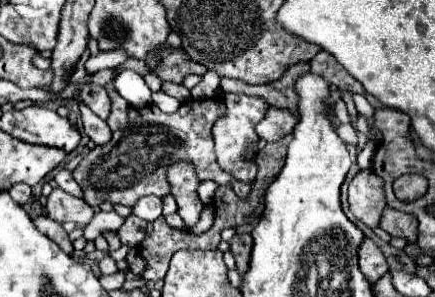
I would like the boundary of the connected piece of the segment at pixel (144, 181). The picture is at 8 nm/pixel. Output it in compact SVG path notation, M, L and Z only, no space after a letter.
M211 97L211 99L191 99L187 103L183 103L175 113L167 115L163 113L157 105L147 105L143 109L129 109L129 125L125 129L119 129L113 133L113 139L101 147L91 149L83 161L75 167L73 177L79 183L79 187L83 189L83 201L89 205L101 205L103 201L109 203L121 203L127 207L133 207L141 197L145 195L167 195L169 193L169 183L165 179L165 169L169 163L173 161L191 161L197 169L197 177L199 181L205 179L213 179L219 185L233 185L233 191L239 195L239 199L247 199L247 195L251 195L252 182L242 182L235 179L227 171L223 171L215 159L215 141L211 135L211 127L215 123L215 119L219 119L219 115L223 115L223 111L227 111L227 107L223 107L221 97Z

